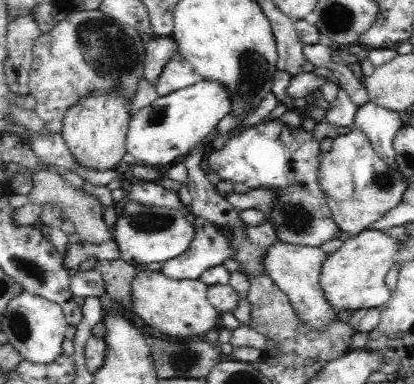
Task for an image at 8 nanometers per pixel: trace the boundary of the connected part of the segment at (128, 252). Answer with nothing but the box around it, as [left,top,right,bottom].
[113,199,195,267]

